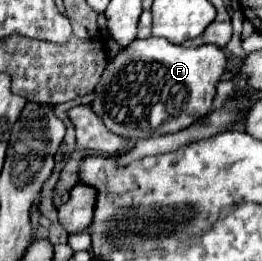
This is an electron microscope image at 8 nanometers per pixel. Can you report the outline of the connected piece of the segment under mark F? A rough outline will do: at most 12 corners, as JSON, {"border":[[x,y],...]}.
{"border":[[134,40],[92,112],[128,140],[208,114],[226,54]]}

